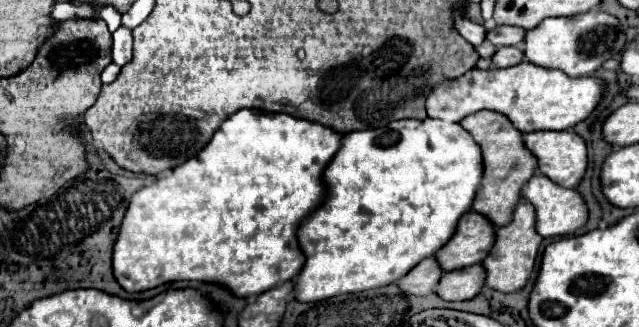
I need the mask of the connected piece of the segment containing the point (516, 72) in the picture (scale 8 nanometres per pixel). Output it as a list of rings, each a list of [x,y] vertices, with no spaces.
[[[524,61],[518,65],[482,70],[473,68],[460,77],[460,81],[452,81],[452,85],[438,85],[436,91],[428,95],[426,111],[428,117],[446,119],[446,121],[462,121],[470,113],[487,109],[508,113],[510,121],[522,133],[550,129],[562,131],[572,129],[576,123],[584,121],[604,99],[606,83],[600,77],[568,77],[560,69],[546,69]]]

